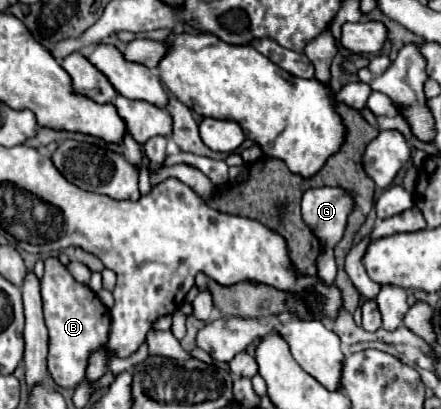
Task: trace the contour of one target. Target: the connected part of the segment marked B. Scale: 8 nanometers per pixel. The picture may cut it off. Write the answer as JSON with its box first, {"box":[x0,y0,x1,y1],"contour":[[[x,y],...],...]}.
{"box":[41,256,111,388],"contour":[[[53,256],[45,260],[45,274],[41,278],[41,296],[45,324],[49,330],[49,356],[47,368],[51,378],[61,388],[75,388],[85,380],[89,356],[97,350],[107,348],[111,314],[99,300],[99,296],[85,284],[73,280],[67,268]]]}

